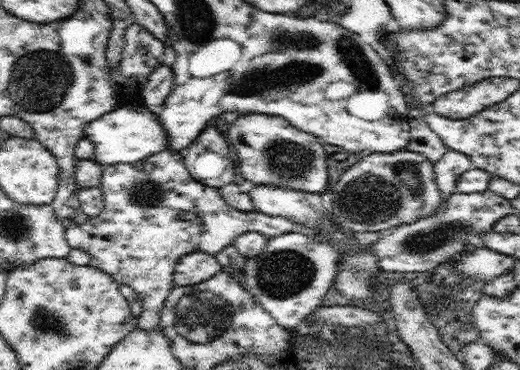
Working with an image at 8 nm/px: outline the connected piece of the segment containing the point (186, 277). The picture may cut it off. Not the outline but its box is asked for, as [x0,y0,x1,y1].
[173,252,222,286]

